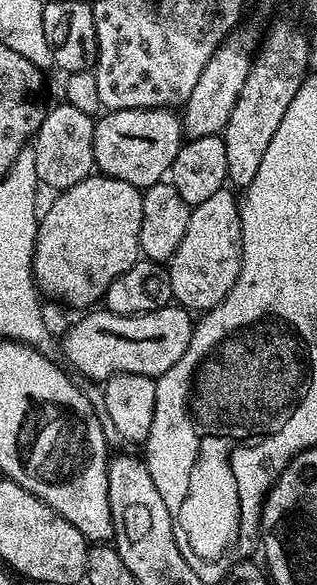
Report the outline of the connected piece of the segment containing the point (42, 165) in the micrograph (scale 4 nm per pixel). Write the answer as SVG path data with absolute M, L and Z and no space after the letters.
M59 101L59 106L54 106L45 111L40 128L32 139L32 149L36 156L36 176L43 187L51 186L54 192L61 192L72 188L72 184L80 184L80 180L89 178L95 173L94 164L94 123L95 119L88 112L80 112L69 102Z

